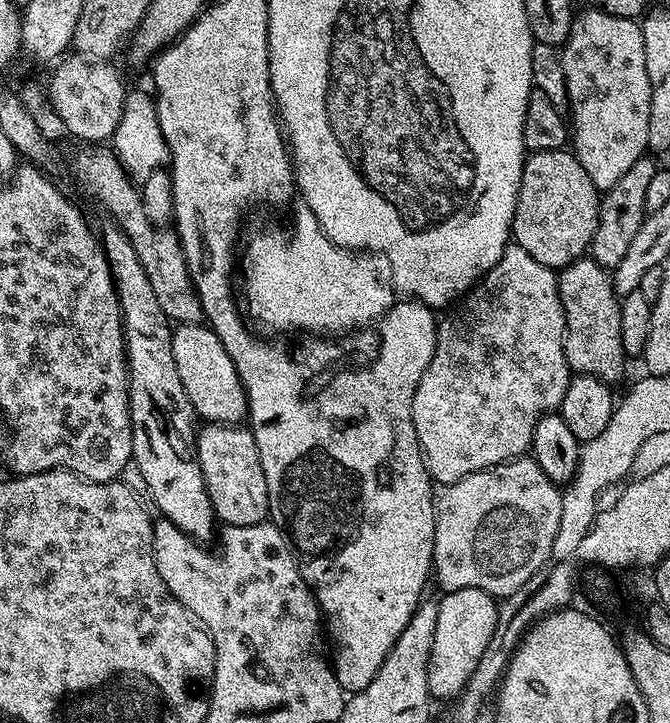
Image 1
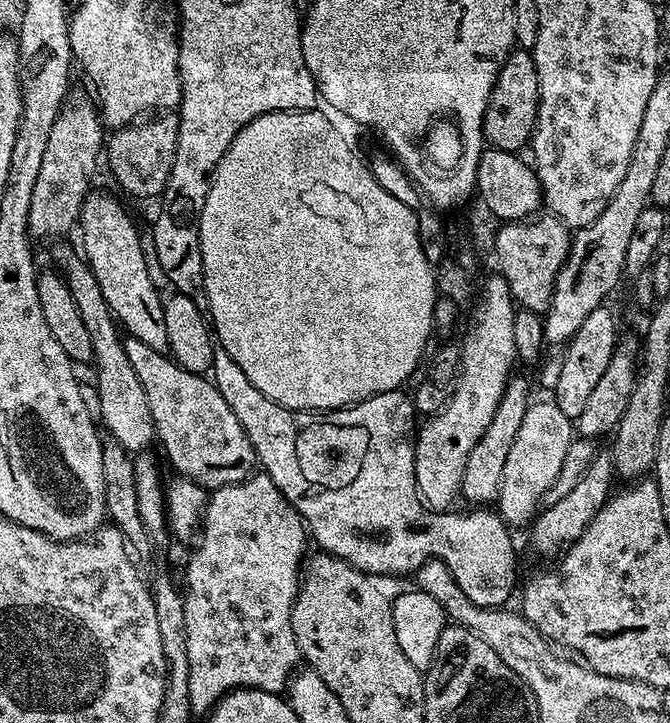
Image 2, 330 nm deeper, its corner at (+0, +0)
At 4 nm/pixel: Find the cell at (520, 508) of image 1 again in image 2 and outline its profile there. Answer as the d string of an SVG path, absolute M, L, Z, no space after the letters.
M555 402L529 403L526 418L522 418L522 426L514 438L510 455L506 457L506 466L502 469L498 513L505 524L527 525L537 515L550 486L554 486L562 470L562 462L566 462L566 450L570 450L573 439L574 422L562 414L562 410L558 410Z

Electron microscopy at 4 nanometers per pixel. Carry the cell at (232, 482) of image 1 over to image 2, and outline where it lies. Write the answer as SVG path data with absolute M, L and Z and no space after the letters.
M128 336L124 340L126 358L130 358L130 366L134 366L134 374L138 374L138 382L142 382L142 390L146 390L146 402L150 402L150 414L154 418L156 440L164 447L168 460L177 468L179 475L185 480L192 480L205 490L238 484L253 475L258 461L256 451L234 410L226 406L226 398L216 389L211 379L203 375L188 372L172 359L171 355L150 350L138 338Z

